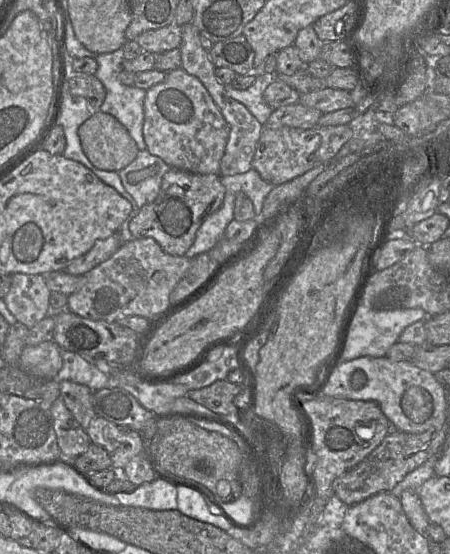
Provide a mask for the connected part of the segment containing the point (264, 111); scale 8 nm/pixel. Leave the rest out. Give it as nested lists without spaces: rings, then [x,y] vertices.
[[[257,77],[256,82],[246,90],[234,89],[231,84],[225,85],[227,94],[242,103],[250,113],[262,124],[266,124],[273,109],[264,100],[265,80],[270,77]]]

